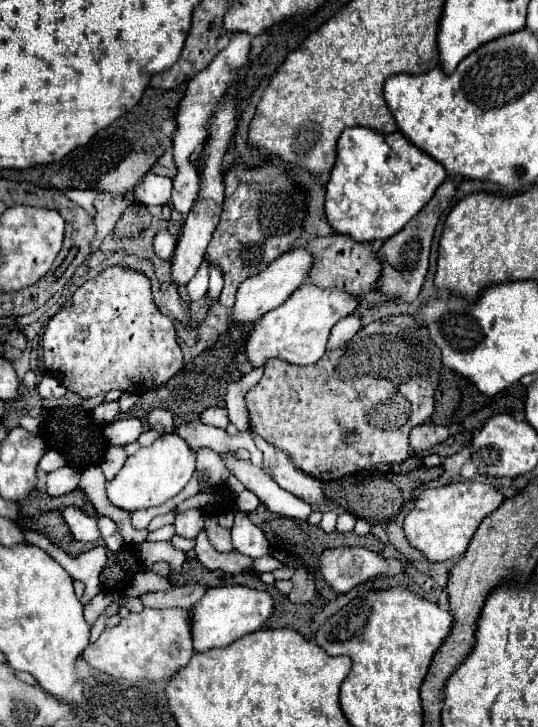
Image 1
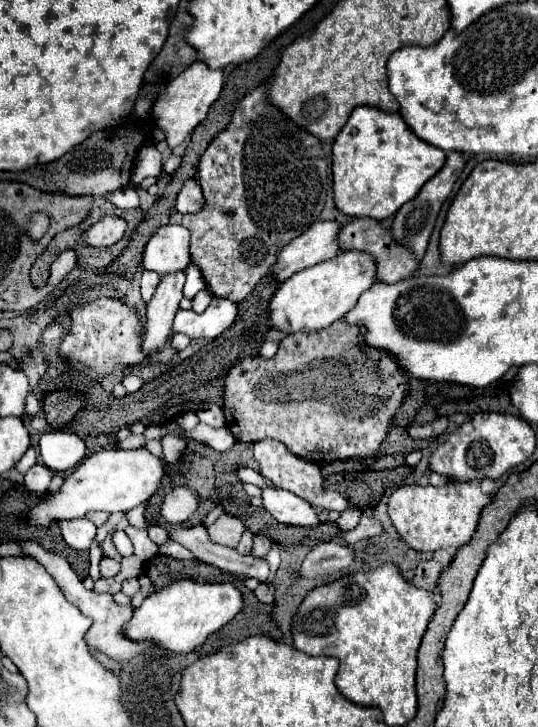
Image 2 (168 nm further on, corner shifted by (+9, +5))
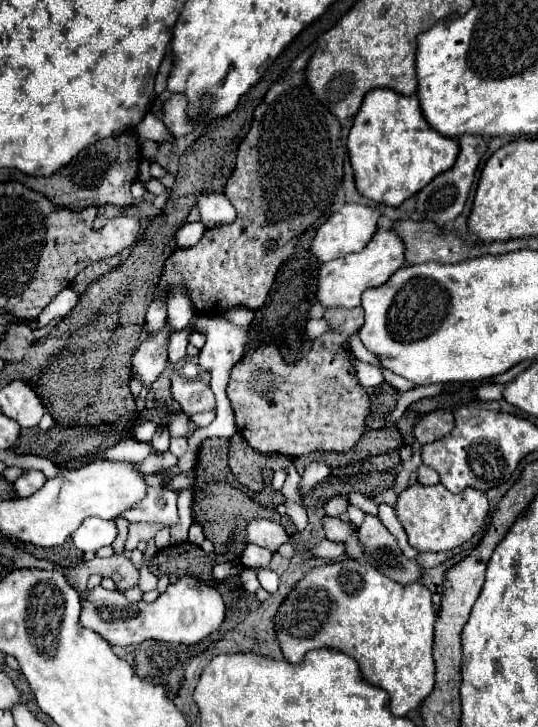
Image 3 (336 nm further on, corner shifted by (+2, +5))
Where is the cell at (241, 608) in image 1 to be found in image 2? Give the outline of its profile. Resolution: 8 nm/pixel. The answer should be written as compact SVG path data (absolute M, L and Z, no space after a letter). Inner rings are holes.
M178 580L174 584L160 588L154 596L146 598L142 602L142 606L134 610L134 618L126 624L124 632L132 640L150 640L150 642L156 642L158 646L162 646L170 652L188 654L188 652L194 652L198 646L202 646L212 632L218 632L222 626L226 626L240 610L242 610L242 594L230 582L202 584L202 582L194 582L194 580Z

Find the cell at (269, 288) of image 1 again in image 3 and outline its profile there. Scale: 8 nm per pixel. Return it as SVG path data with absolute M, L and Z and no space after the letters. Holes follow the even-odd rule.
M345 204L339 212L331 214L327 218L327 222L317 230L317 236L313 240L311 252L321 260L321 262L329 262L341 256L347 256L351 252L359 252L363 246L369 244L369 240L373 238L375 230L377 230L377 222L379 222L379 210L365 206L365 204Z

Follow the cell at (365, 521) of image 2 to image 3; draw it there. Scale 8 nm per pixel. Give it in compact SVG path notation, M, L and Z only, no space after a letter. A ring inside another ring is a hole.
M381 504L379 506L379 520L383 522L383 526L397 538L397 544L401 546L401 550L403 550L403 554L407 556L407 558L417 558L417 550L415 548L411 548L409 546L409 542L407 542L407 536L405 536L405 530L403 530L403 526L401 526L401 522L397 520L397 514L395 514L395 510L393 510L393 506L389 506L389 504Z

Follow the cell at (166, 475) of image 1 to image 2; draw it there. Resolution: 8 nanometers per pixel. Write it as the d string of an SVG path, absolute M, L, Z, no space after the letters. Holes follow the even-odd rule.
M146 448L138 450L100 450L90 458L82 460L76 470L64 478L64 484L58 494L50 494L42 498L30 510L30 524L34 526L48 526L54 520L70 520L82 518L86 512L104 510L108 514L114 512L128 512L134 506L148 502L160 488L166 476L166 458L154 456Z

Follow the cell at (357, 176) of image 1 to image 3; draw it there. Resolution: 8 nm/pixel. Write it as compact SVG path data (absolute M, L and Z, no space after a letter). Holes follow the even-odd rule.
M375 88L375 92L367 92L363 108L355 116L347 148L359 194L375 202L399 206L423 190L437 174L453 166L459 142L457 138L441 136L427 124L417 94L395 96L391 88Z

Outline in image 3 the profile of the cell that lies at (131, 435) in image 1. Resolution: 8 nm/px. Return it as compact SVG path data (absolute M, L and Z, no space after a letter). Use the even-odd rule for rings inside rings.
M159 426L157 432L155 432L155 436L153 436L153 440L151 440L151 444L153 444L153 448L157 452L167 452L169 450L169 440L171 440L171 436L169 436L167 428Z

